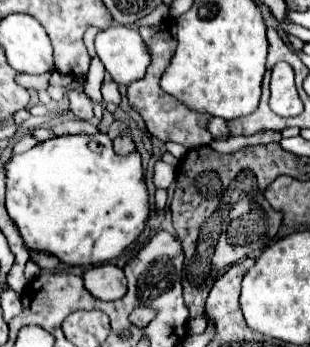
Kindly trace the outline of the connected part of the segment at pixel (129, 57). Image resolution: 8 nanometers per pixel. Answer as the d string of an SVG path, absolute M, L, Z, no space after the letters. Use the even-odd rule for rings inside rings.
M124 25L98 33L96 55L104 63L110 77L124 87L140 81L152 63L142 35L136 29L128 29Z

